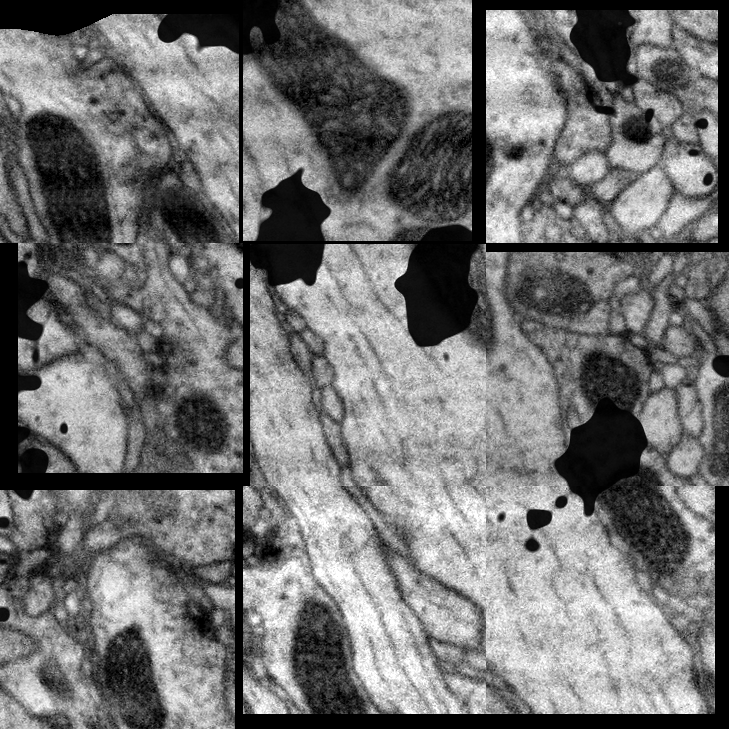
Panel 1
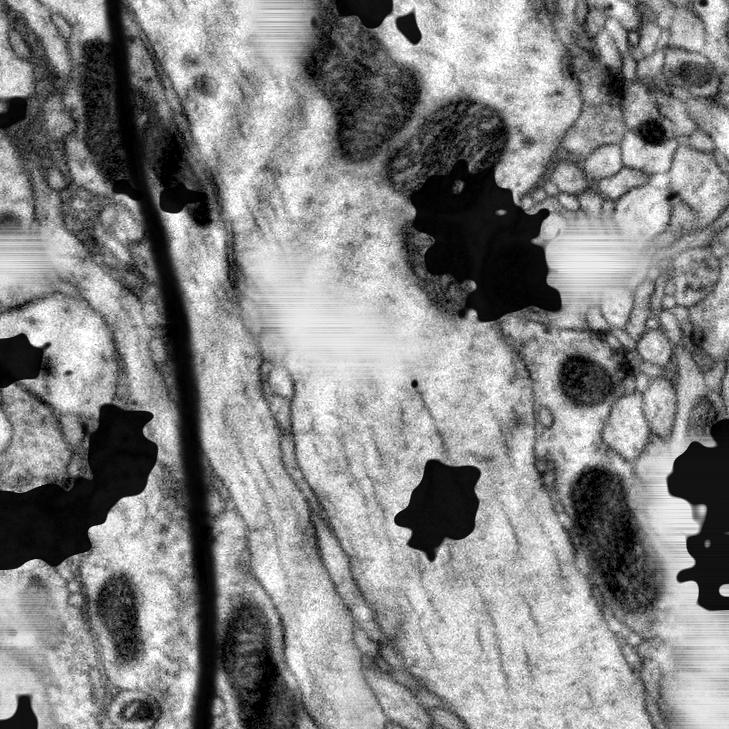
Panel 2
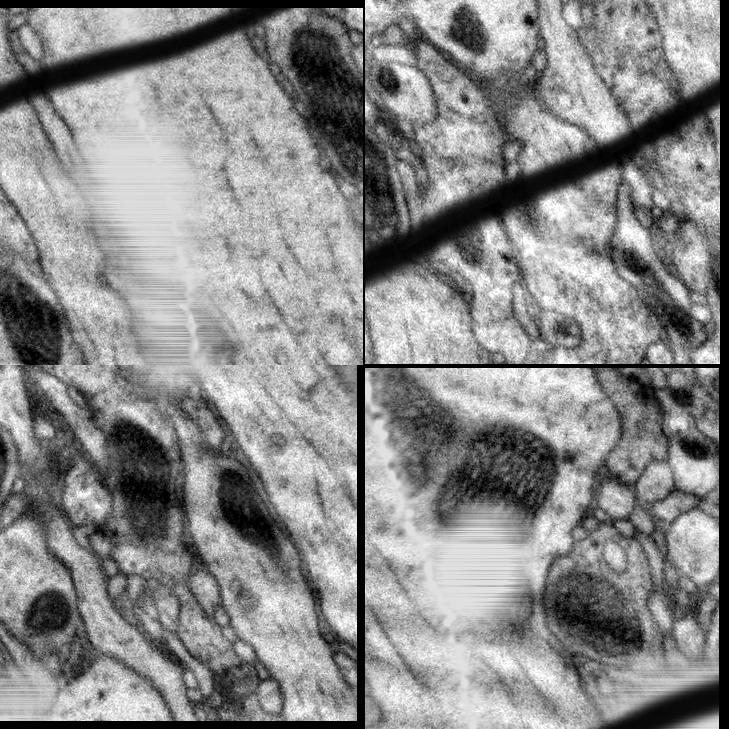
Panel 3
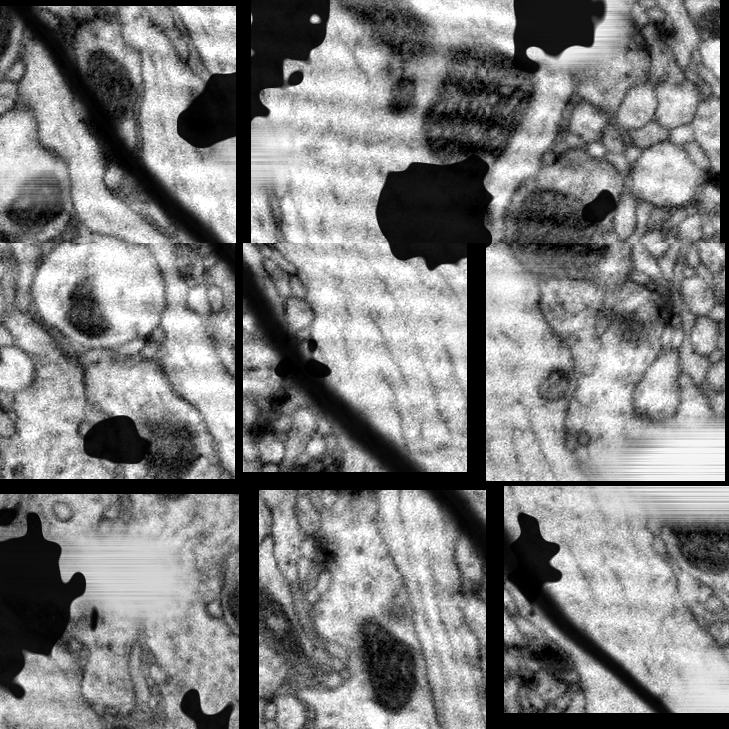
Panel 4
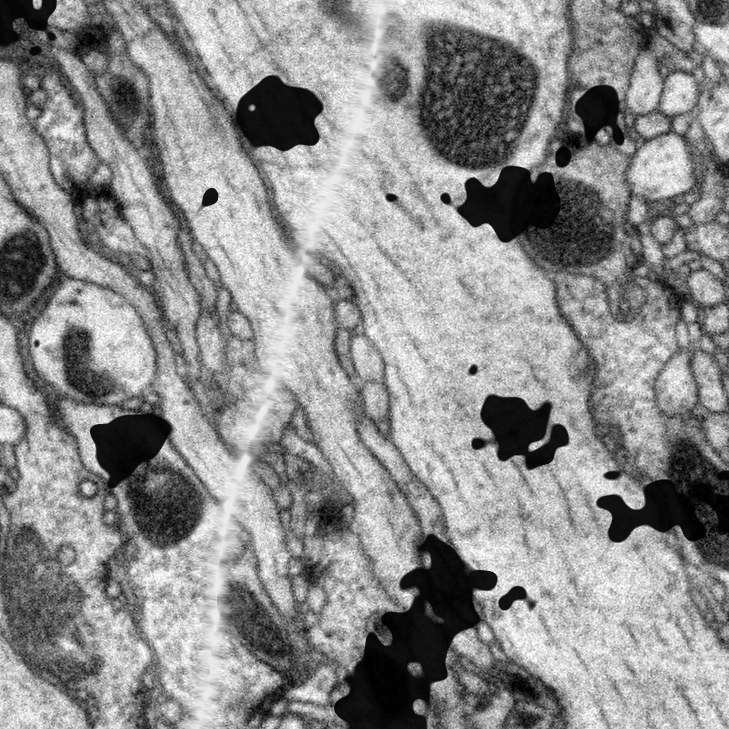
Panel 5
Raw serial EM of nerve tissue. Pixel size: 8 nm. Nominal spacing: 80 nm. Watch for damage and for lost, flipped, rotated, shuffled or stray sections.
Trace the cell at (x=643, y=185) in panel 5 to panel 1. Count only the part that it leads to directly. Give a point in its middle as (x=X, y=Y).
(x=638, y=208)

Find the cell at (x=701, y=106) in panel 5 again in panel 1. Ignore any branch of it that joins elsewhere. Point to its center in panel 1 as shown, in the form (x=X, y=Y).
(x=691, y=173)

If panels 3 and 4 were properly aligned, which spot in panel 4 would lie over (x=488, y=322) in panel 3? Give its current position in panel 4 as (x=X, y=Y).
(x=102, y=677)

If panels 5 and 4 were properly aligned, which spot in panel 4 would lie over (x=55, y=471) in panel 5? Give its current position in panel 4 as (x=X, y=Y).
(x=53, y=411)

